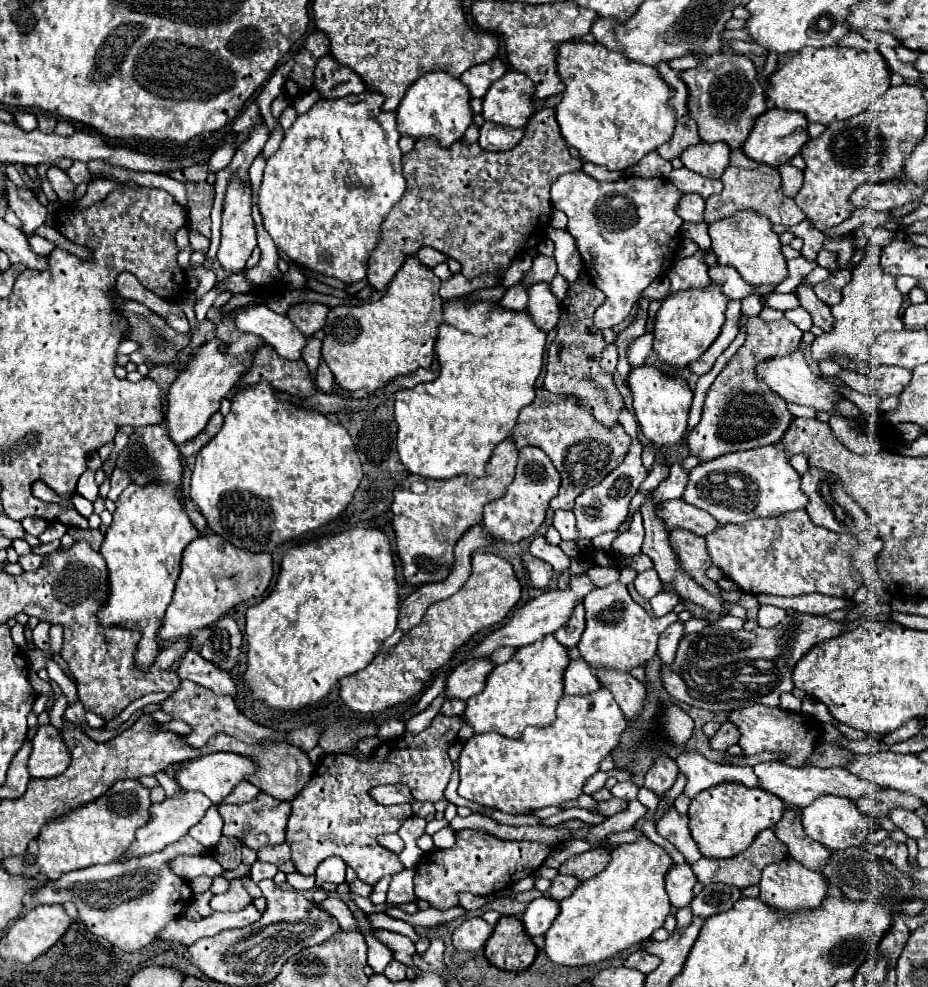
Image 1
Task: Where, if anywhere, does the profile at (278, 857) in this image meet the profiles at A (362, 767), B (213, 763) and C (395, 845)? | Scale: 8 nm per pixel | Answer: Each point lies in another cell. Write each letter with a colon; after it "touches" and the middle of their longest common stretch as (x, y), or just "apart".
A: touches (291, 855)
B: apart
C: apart

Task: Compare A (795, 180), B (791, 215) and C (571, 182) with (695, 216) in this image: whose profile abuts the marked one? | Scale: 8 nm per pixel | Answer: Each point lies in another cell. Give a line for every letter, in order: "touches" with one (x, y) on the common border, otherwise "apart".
A: apart
B: touches (704, 210)
C: touches (677, 211)

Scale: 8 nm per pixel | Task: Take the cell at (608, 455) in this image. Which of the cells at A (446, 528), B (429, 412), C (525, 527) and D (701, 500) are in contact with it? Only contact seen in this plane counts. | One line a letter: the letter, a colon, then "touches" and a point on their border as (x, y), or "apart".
A: touches (514, 443)
B: touches (520, 410)
C: touches (553, 466)
D: apart

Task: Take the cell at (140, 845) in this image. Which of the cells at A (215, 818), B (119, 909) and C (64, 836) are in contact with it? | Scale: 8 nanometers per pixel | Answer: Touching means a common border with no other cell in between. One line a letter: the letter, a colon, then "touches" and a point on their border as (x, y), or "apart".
A: touches (199, 820)
B: touches (156, 850)
C: touches (137, 829)

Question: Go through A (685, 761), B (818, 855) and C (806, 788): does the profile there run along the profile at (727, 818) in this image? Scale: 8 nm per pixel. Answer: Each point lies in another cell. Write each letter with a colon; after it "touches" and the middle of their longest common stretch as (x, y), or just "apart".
A: touches (725, 782)
B: touches (780, 818)
C: touches (773, 794)

